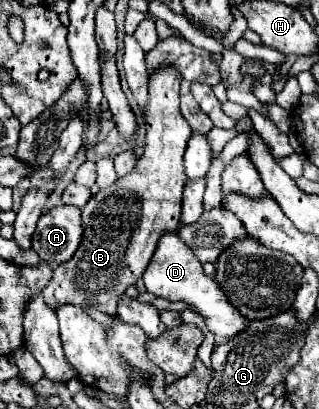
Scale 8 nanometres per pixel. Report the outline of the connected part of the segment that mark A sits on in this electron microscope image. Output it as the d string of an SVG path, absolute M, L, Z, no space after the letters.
M54 206L38 220L32 248L46 262L68 262L80 244L80 208Z

